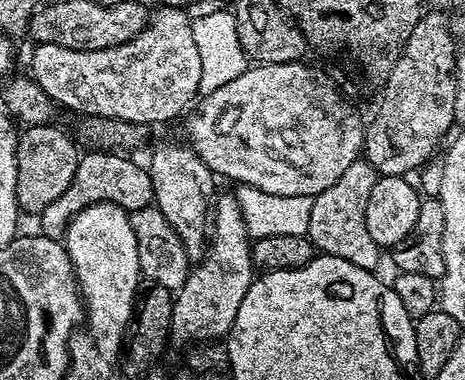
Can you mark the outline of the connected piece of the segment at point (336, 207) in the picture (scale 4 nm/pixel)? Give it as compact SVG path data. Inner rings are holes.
M361 157L330 189L313 198L307 237L317 252L342 257L367 271L377 270L382 248L370 237L370 229L366 229L366 201L370 201L370 189L374 189L377 178L376 170Z

